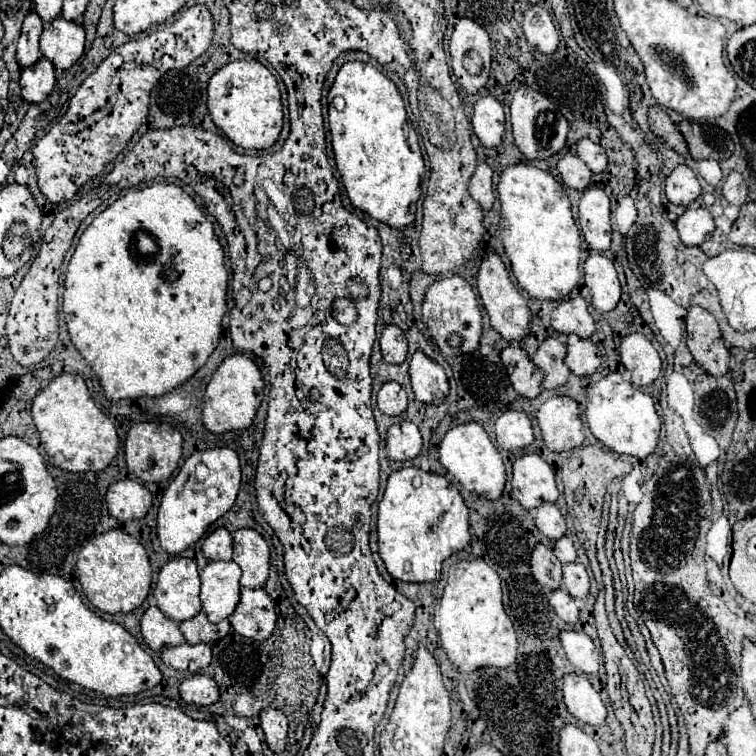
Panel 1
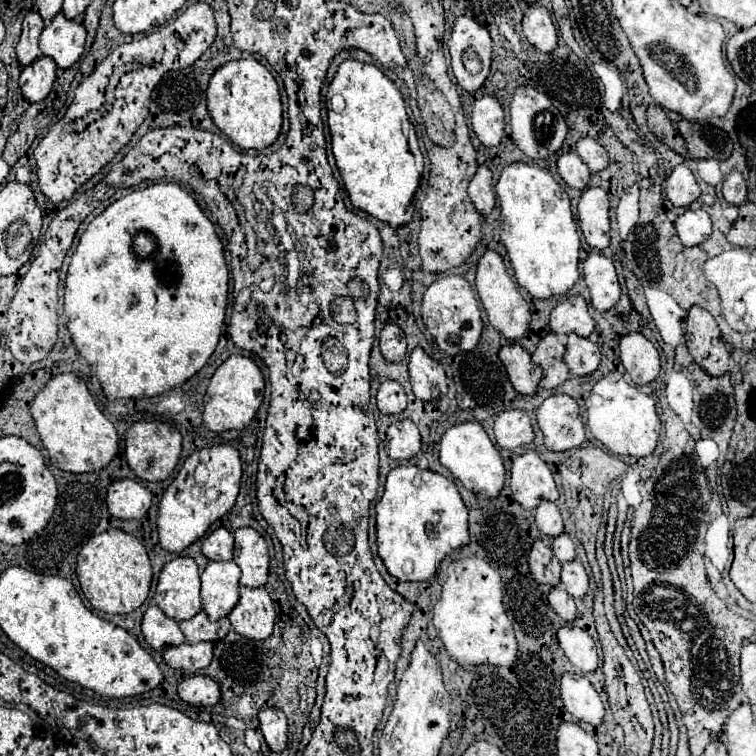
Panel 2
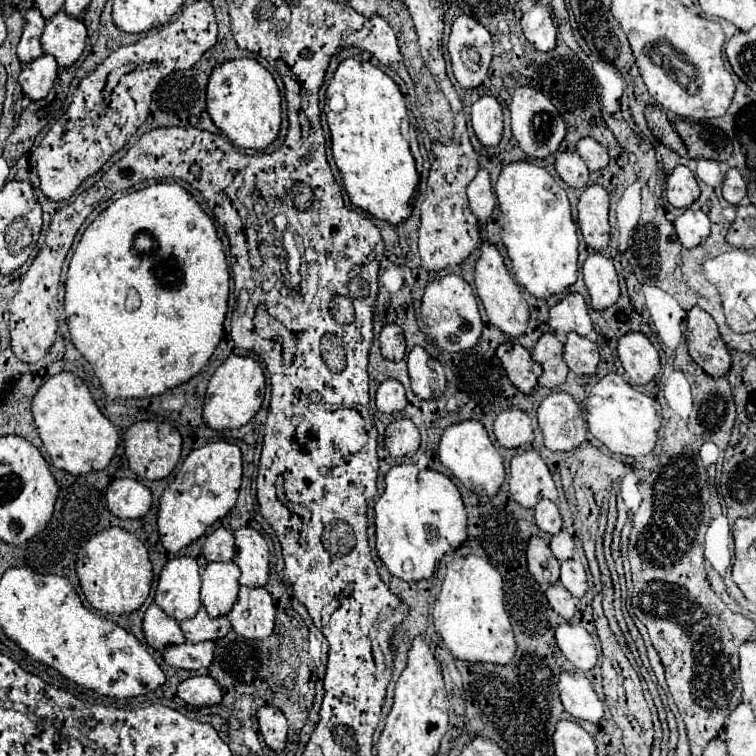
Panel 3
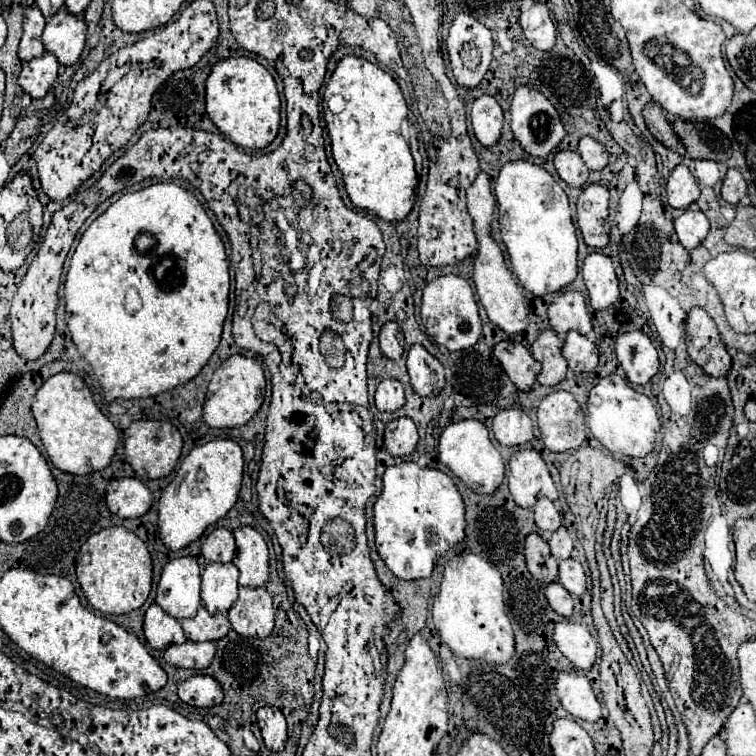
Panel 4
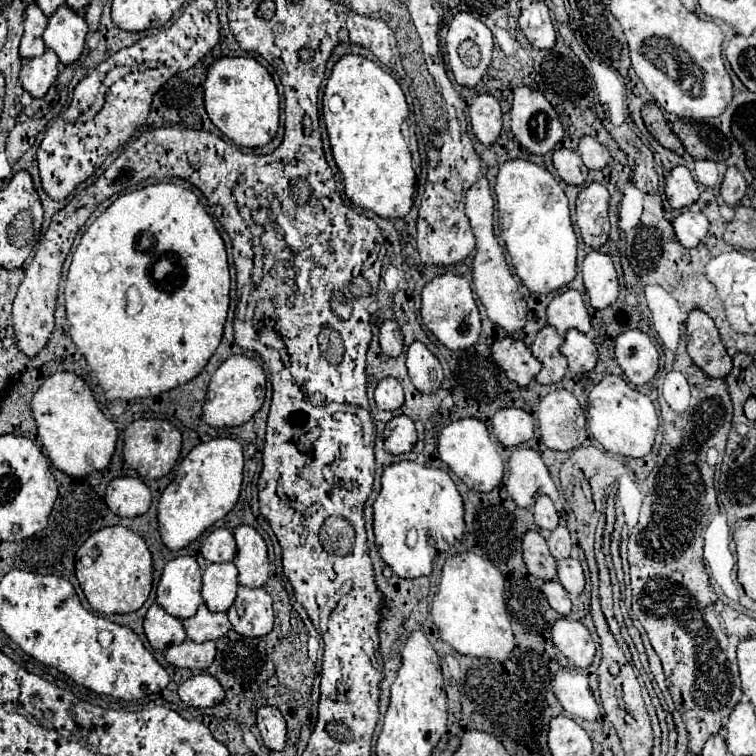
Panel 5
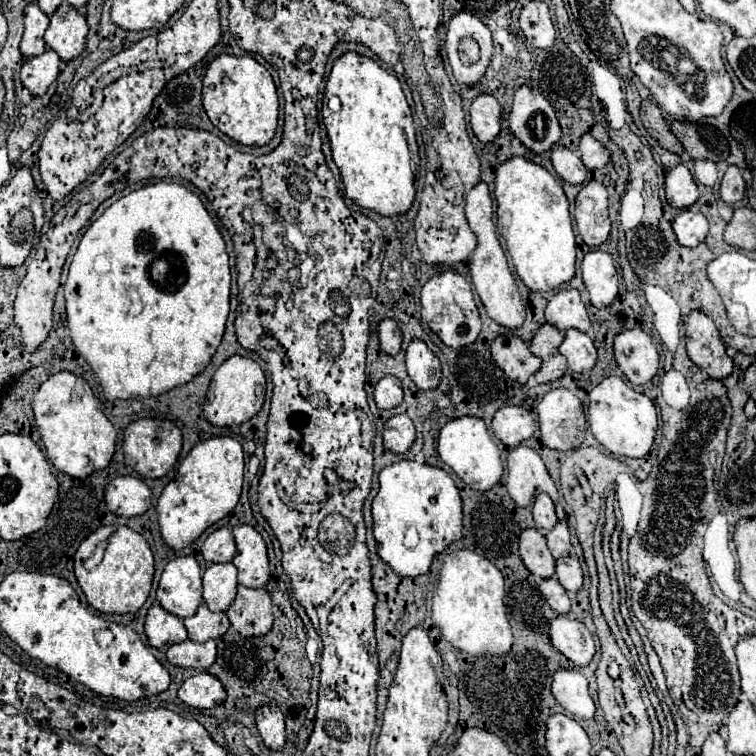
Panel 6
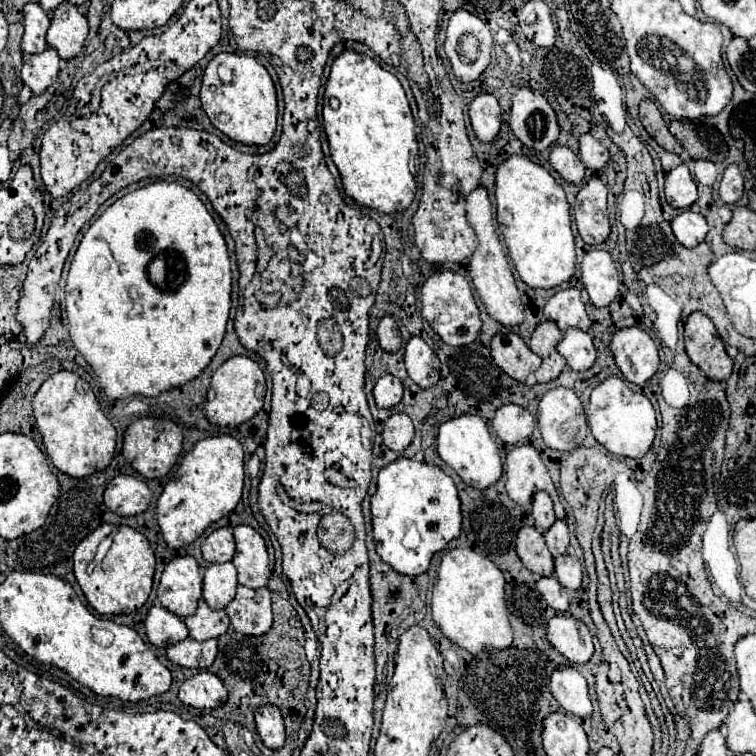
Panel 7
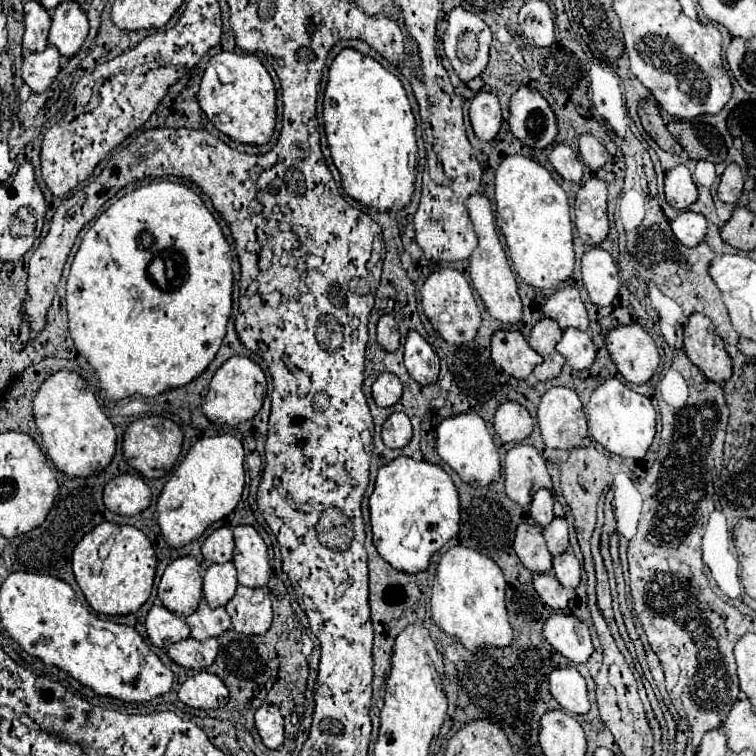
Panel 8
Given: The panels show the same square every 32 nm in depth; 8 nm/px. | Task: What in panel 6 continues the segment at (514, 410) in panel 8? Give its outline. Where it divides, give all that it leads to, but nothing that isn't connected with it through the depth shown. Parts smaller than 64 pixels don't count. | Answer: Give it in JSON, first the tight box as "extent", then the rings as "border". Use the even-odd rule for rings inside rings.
{"extent":[492,406,536,448],"border":[[[502,406],[494,414],[492,428],[494,428],[496,438],[500,438],[504,446],[514,448],[520,442],[532,438],[536,430],[536,420],[528,410],[520,406]]]}

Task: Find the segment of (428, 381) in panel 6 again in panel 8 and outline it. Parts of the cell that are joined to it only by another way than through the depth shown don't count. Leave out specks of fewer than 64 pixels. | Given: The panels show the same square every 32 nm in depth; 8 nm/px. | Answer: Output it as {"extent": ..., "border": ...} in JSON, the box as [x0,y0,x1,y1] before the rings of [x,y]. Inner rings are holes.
{"extent":[404,330,440,386],"border":[[[410,330],[406,336],[404,364],[408,368],[408,374],[424,386],[436,382],[438,378],[438,370],[440,370],[438,356],[416,330]]]}

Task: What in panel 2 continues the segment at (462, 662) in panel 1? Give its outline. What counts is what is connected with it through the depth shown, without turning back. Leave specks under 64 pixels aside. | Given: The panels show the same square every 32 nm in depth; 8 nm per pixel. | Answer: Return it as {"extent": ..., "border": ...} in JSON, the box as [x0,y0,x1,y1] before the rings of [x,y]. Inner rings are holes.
{"extent":[434,556,516,668],"border":[[[468,556],[448,566],[448,578],[434,606],[434,628],[452,660],[466,668],[476,664],[510,666],[516,658],[514,630],[502,604],[502,578],[482,558]]]}

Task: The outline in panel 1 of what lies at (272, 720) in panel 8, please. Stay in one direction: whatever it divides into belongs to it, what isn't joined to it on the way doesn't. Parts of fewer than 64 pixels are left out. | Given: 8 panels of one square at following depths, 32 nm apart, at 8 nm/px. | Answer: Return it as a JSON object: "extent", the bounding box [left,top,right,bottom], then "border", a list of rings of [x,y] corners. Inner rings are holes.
{"extent":[260,708,288,752],"border":[[[264,708],[260,712],[260,726],[264,730],[268,748],[272,752],[282,752],[286,746],[286,734],[288,734],[286,714],[278,708]]]}

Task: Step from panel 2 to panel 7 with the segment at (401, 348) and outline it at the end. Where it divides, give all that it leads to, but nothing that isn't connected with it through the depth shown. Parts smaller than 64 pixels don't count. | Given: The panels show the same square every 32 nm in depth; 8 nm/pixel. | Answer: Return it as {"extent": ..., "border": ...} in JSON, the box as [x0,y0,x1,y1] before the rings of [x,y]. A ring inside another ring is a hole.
{"extent":[376,316,402,352],"border":[[[384,316],[378,324],[378,330],[376,330],[376,336],[378,336],[378,342],[380,346],[386,350],[386,352],[398,352],[400,350],[400,342],[402,342],[402,336],[400,336],[400,330],[398,330],[398,324],[392,316]]]}

